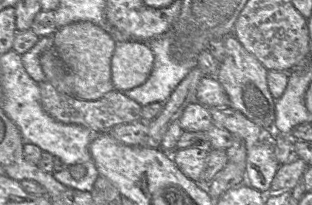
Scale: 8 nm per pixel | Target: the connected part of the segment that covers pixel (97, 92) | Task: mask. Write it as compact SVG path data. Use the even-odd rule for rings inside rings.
M88 21L73 22L60 27L53 35L52 48L72 76L72 95L78 99L98 100L114 90L111 79L111 58L116 41L102 27Z

